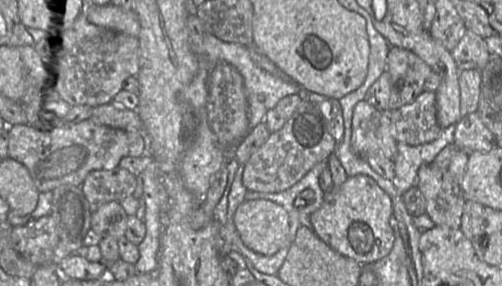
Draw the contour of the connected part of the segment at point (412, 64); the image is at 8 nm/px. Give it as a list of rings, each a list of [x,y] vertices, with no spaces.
[[[390,46],[387,71],[391,78],[389,109],[398,109],[412,103],[425,89],[432,68],[413,51]]]

